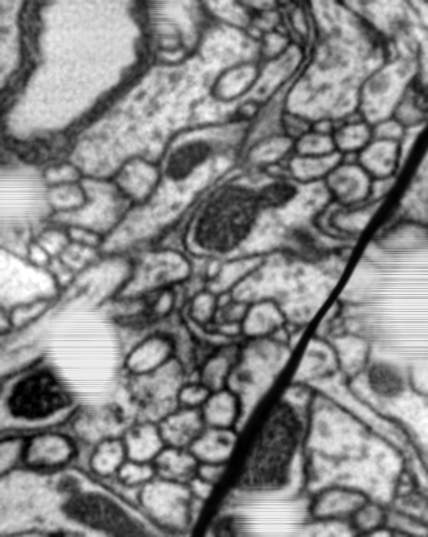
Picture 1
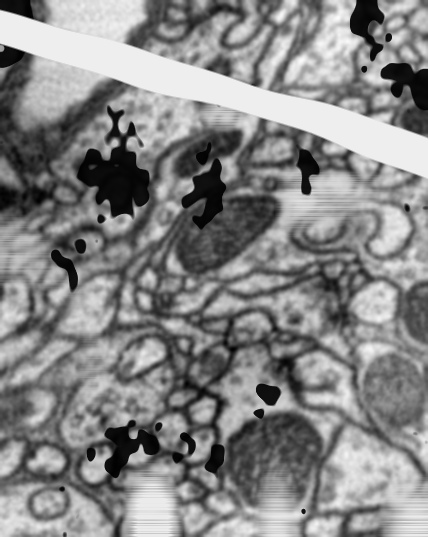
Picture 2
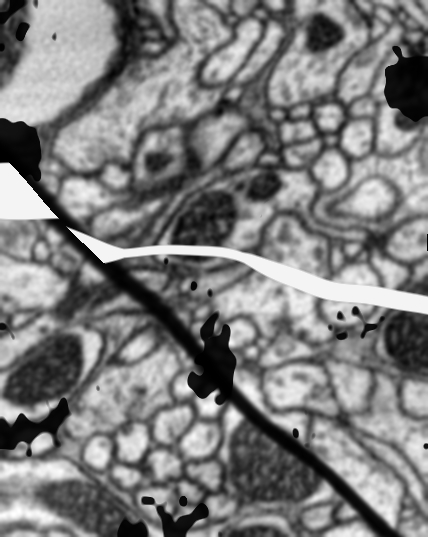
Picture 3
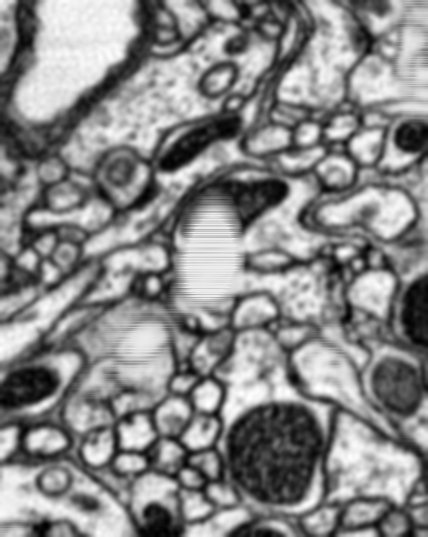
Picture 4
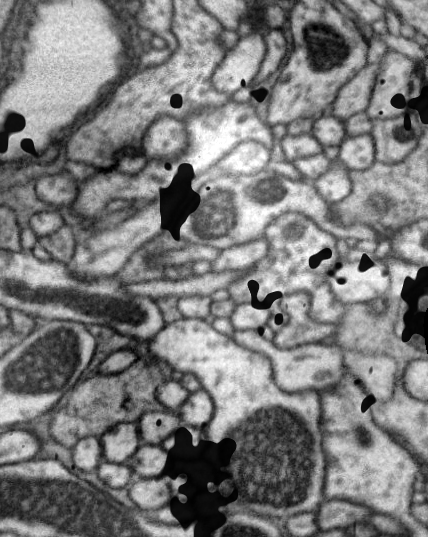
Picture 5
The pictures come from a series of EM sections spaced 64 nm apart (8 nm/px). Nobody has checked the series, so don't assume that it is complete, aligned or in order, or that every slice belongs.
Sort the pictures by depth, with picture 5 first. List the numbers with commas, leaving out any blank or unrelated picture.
5, 3, 1, 4, 2

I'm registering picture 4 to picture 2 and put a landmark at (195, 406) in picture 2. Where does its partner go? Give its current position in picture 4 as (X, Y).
(201, 388)

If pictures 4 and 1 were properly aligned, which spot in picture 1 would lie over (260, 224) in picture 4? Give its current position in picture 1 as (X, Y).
(266, 227)

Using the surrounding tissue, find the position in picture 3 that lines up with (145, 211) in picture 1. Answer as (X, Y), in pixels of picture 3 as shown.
(116, 218)

